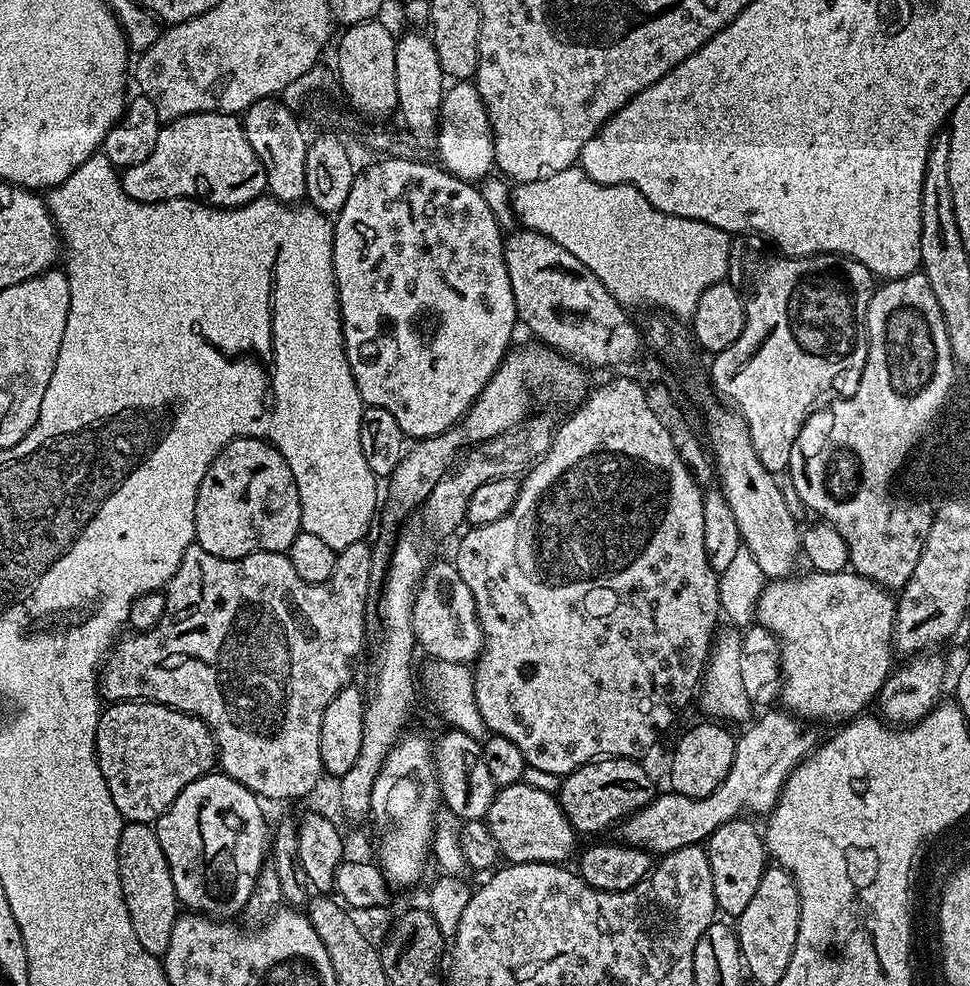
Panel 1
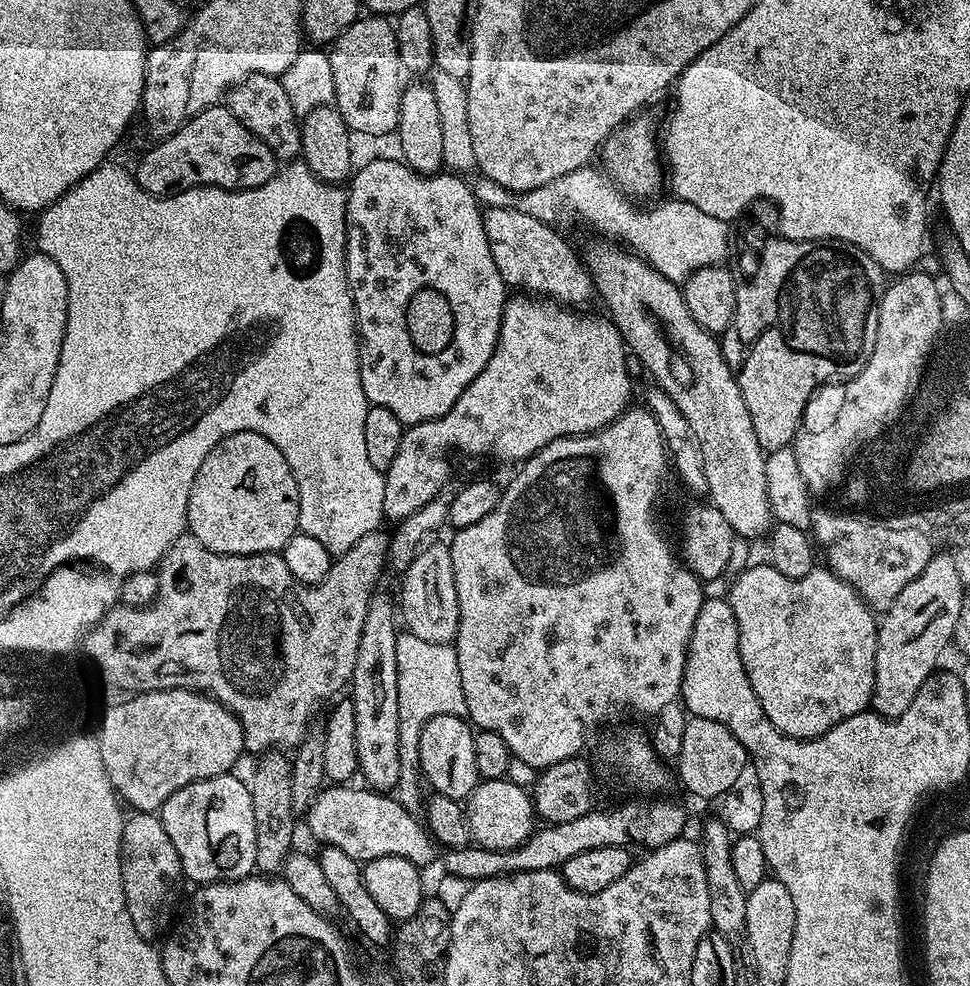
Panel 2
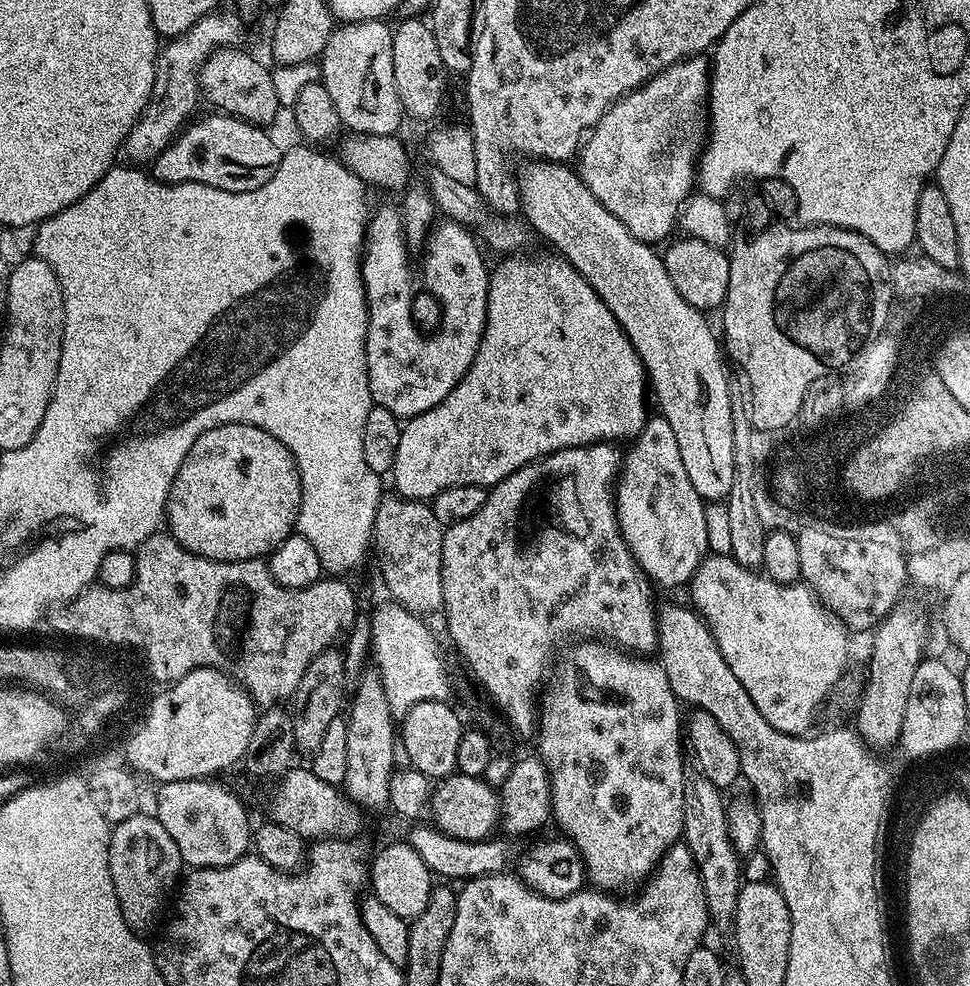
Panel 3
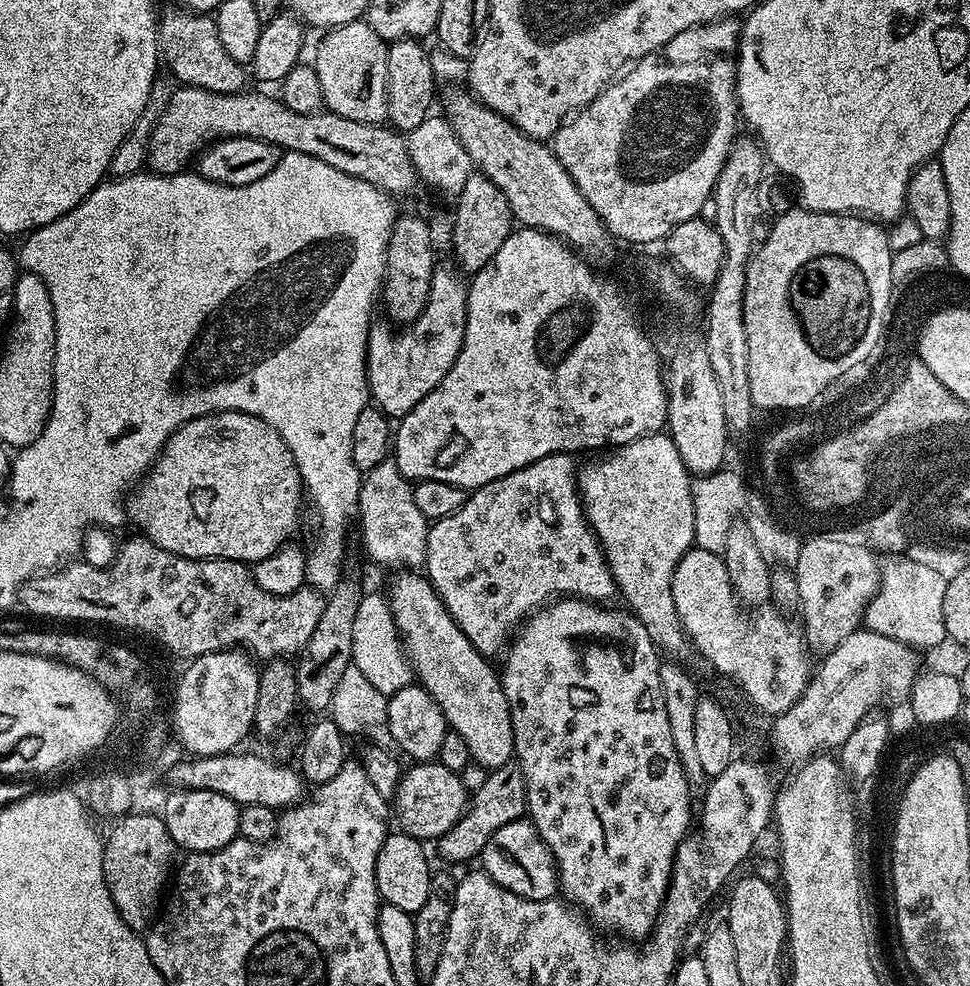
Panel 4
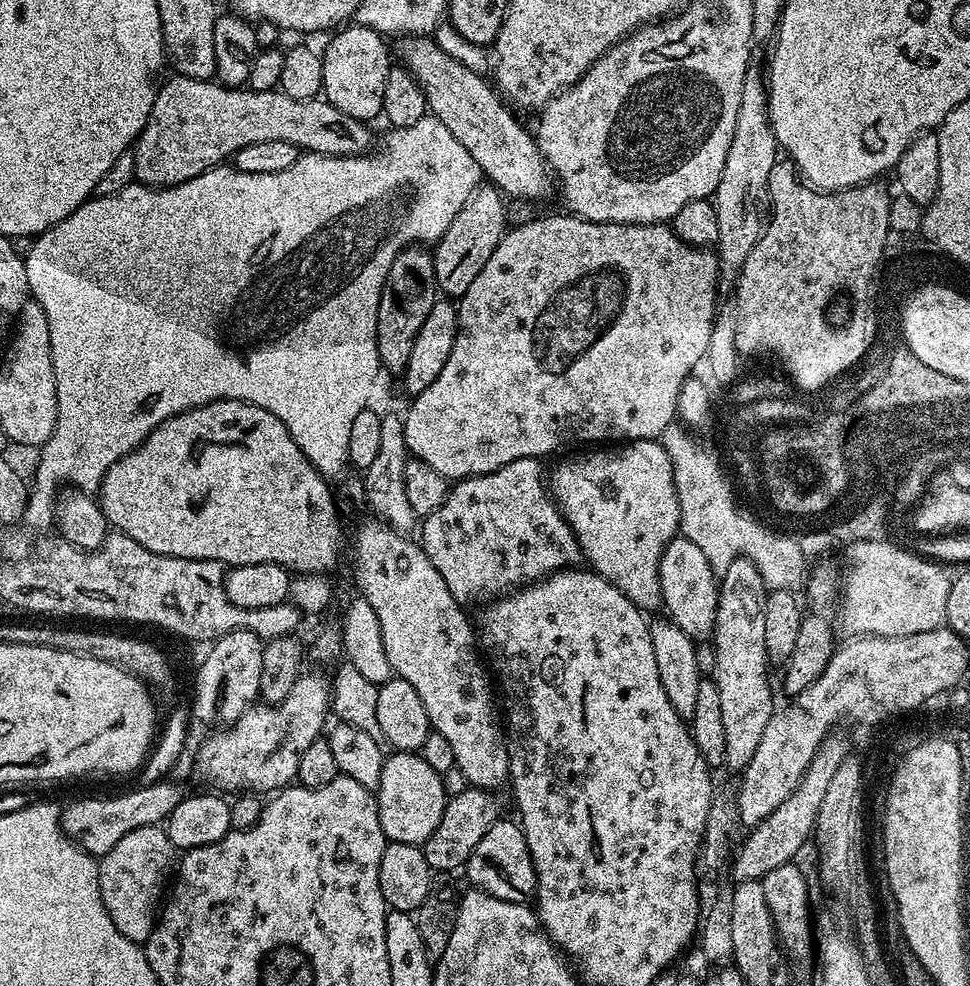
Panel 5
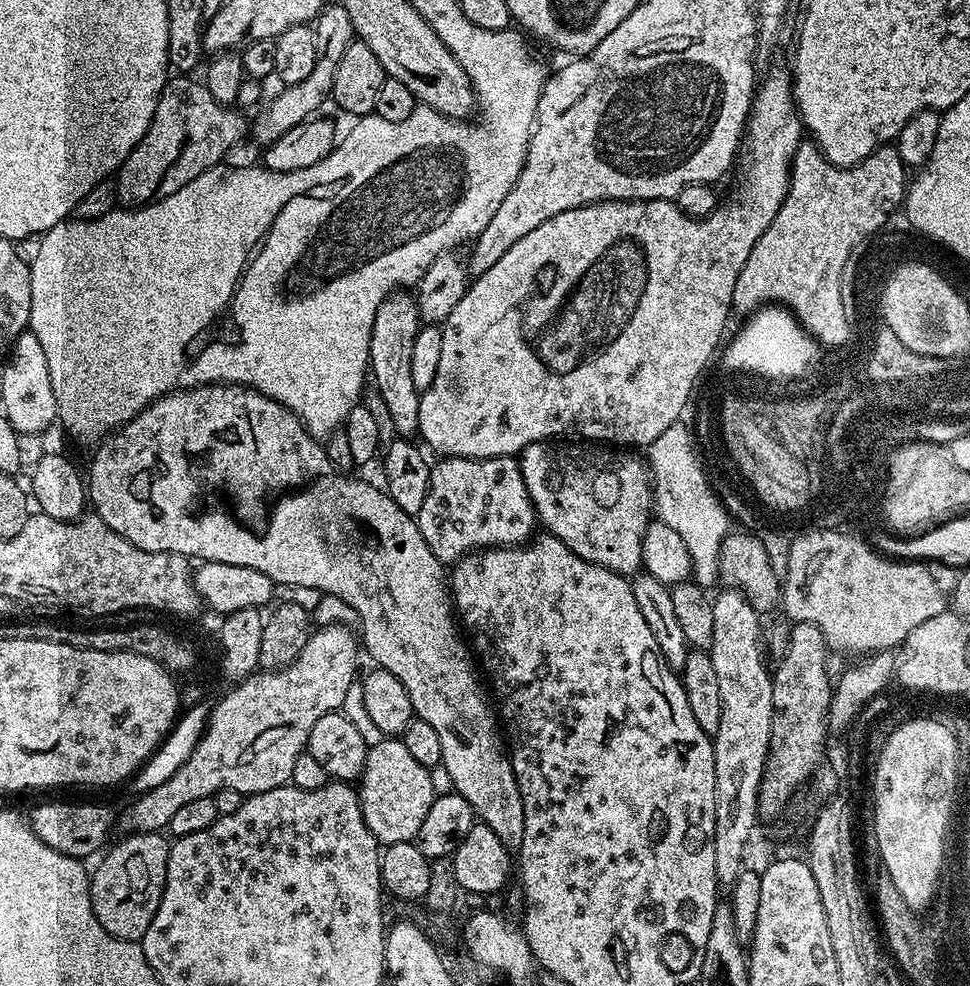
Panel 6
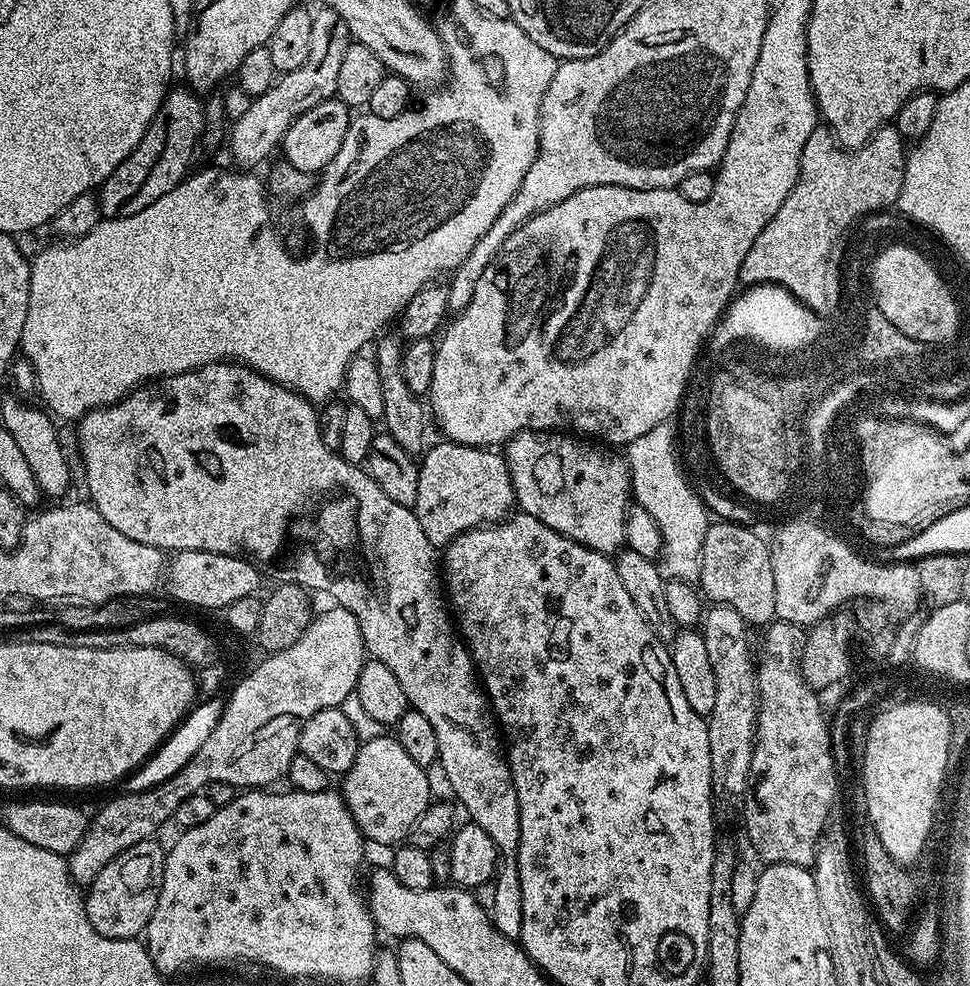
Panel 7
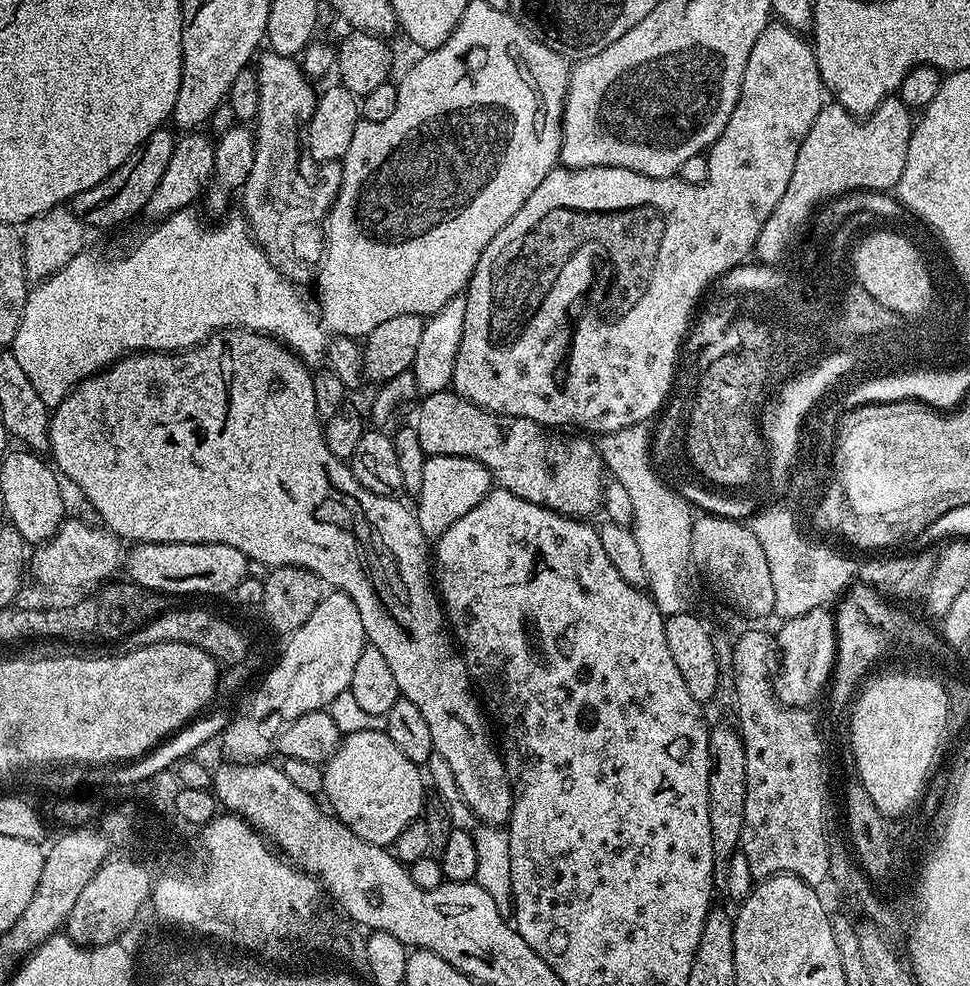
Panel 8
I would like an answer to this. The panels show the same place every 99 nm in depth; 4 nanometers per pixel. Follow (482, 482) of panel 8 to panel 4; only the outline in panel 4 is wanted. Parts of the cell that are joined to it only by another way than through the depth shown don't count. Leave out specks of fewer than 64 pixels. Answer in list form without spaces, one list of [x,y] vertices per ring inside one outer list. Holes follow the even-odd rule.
[[[555,452],[553,456],[542,458],[522,470],[514,470],[494,482],[486,482],[486,486],[473,488],[467,495],[464,504],[452,516],[447,516],[441,520],[431,521],[428,530],[428,544],[426,545],[425,560],[423,567],[426,569],[428,580],[434,586],[436,592],[442,598],[448,612],[458,622],[462,634],[470,638],[470,642],[475,646],[485,658],[492,658],[496,651],[509,643],[514,629],[529,614],[537,611],[541,606],[547,605],[550,598],[579,598],[591,600],[593,602],[608,602],[613,595],[617,595],[618,589],[615,580],[612,579],[612,571],[608,568],[608,561],[604,555],[600,541],[596,539],[595,532],[586,522],[584,505],[580,499],[578,491],[578,464],[575,464],[573,457],[566,452]]]

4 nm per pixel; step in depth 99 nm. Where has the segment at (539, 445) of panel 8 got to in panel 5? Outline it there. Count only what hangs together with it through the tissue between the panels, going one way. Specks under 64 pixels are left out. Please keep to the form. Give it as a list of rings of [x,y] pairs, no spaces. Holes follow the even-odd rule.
[[[659,439],[633,440],[623,446],[604,446],[601,452],[580,452],[577,456],[568,456],[556,469],[550,472],[550,495],[556,501],[560,512],[564,516],[564,521],[572,528],[572,533],[576,535],[576,541],[580,544],[580,550],[585,561],[589,560],[591,571],[596,575],[613,584],[626,598],[630,598],[632,605],[641,610],[648,608],[660,608],[662,601],[660,598],[660,559],[664,553],[664,547],[674,539],[680,532],[680,507],[678,506],[678,494],[674,486],[674,474],[672,473],[672,463],[666,454],[663,443]]]

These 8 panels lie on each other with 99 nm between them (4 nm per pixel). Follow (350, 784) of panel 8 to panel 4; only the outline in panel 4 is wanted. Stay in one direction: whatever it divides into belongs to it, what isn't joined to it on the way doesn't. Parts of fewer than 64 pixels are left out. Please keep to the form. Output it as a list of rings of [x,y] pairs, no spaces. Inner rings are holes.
[[[416,762],[411,765],[412,769],[405,771],[400,778],[400,784],[396,787],[394,797],[394,816],[400,819],[399,827],[413,836],[415,840],[421,842],[435,842],[442,834],[454,827],[460,817],[464,814],[464,809],[468,806],[470,799],[469,789],[464,789],[464,784],[457,773],[446,770],[439,762]]]

